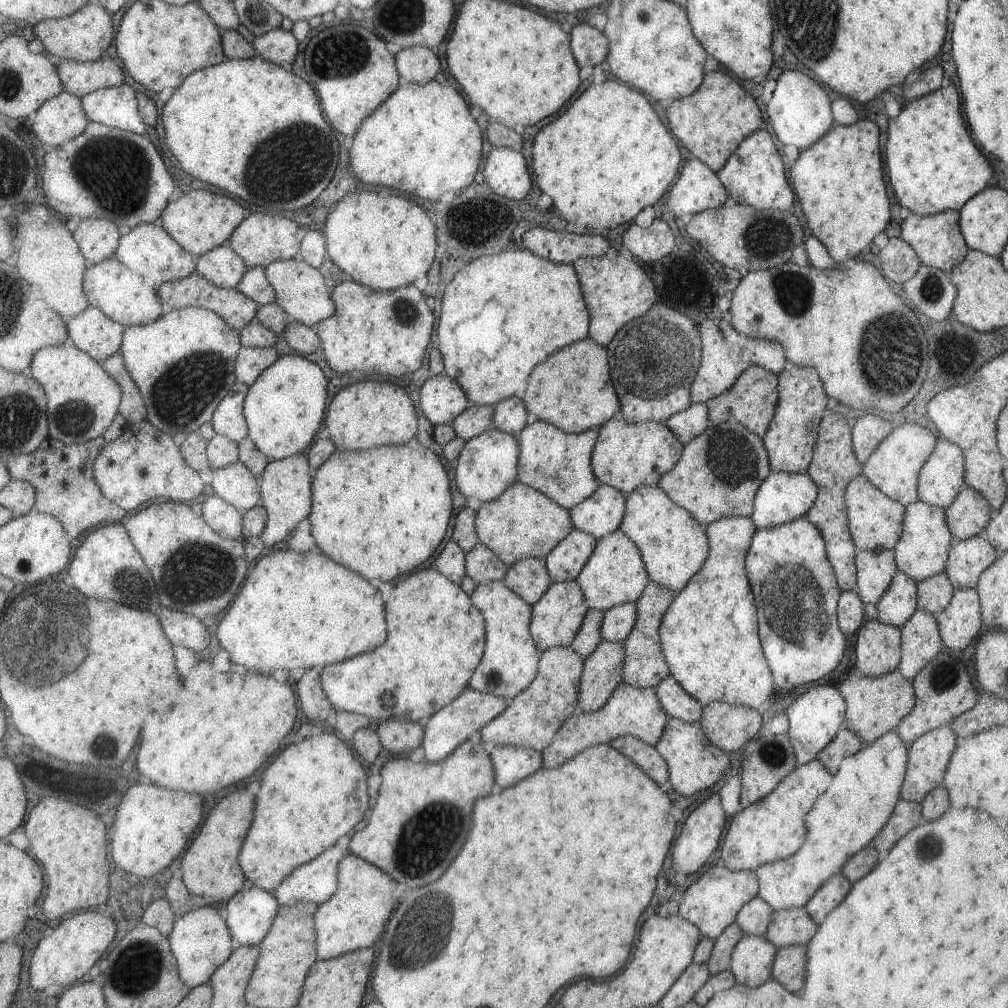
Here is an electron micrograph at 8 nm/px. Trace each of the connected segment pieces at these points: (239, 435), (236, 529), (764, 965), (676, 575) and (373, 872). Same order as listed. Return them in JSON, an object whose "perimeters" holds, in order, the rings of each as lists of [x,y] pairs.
{"perimeters":[[[[238,380],[231,392],[219,404],[211,422],[217,434],[225,435],[238,443],[246,436],[250,436],[250,428],[244,413],[249,391],[250,386]]],[[[215,493],[208,496],[201,504],[200,513],[215,532],[227,539],[242,540],[246,536],[244,512],[227,502],[222,496]]],[[[742,935],[730,954],[729,970],[734,976],[734,984],[755,988],[771,978],[772,962],[776,949],[764,937]]],[[[657,485],[637,487],[627,495],[626,514],[623,515],[619,531],[626,533],[637,545],[645,562],[649,581],[670,588],[676,593],[701,568],[708,555],[709,545],[704,525],[697,522],[684,508],[675,504]]],[[[350,852],[340,864],[339,890],[333,898],[321,903],[316,914],[318,958],[329,960],[350,952],[375,946],[385,932],[393,911],[399,904],[395,898],[397,880],[377,865]]]]}

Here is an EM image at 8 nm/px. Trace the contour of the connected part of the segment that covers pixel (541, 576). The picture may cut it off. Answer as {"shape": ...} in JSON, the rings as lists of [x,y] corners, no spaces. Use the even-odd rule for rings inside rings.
{"shape":[[[535,557],[515,563],[506,576],[507,586],[532,605],[543,598],[553,582],[546,559]]]}

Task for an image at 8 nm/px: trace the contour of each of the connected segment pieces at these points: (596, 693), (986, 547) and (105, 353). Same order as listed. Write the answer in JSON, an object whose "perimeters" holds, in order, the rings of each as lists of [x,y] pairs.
{"perimeters":[[[[601,640],[590,657],[585,658],[580,686],[580,711],[593,712],[605,706],[614,688],[622,682],[626,651],[622,643]]],[[[983,535],[958,541],[951,547],[944,573],[954,590],[975,589],[979,575],[996,559],[996,552]]],[[[90,305],[85,312],[75,315],[72,319],[68,320],[67,324],[71,342],[80,349],[83,349],[95,360],[104,362],[113,355],[122,352],[126,327],[121,323],[111,320],[111,317],[108,317],[106,312],[103,312],[103,309]]]]}

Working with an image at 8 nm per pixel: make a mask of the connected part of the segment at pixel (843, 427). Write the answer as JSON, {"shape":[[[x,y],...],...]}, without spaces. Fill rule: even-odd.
{"shape":[[[826,412],[818,426],[818,433],[812,452],[812,459],[806,474],[816,484],[818,495],[805,517],[815,525],[825,543],[826,557],[832,566],[837,586],[841,591],[853,591],[856,588],[856,568],[854,556],[857,549],[850,537],[846,521],[844,492],[847,483],[862,474],[862,465],[855,458],[850,437],[850,428],[841,414]]]}

